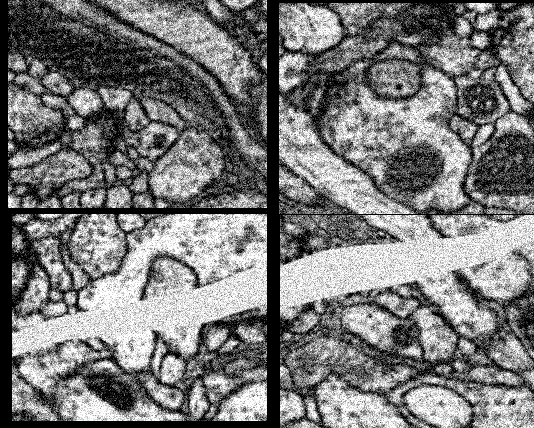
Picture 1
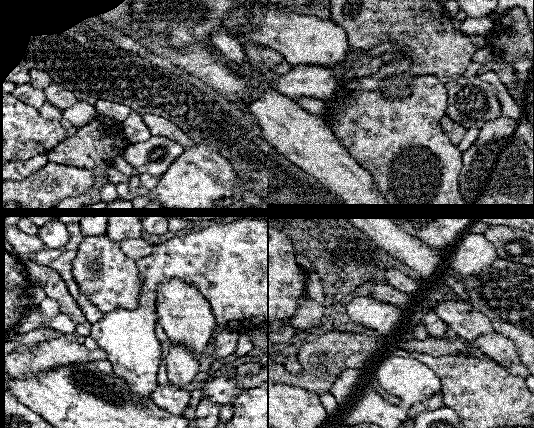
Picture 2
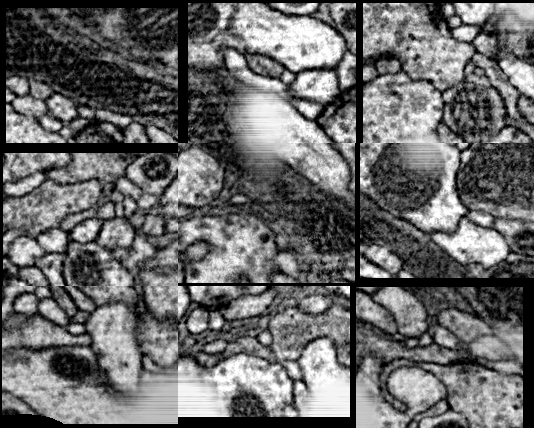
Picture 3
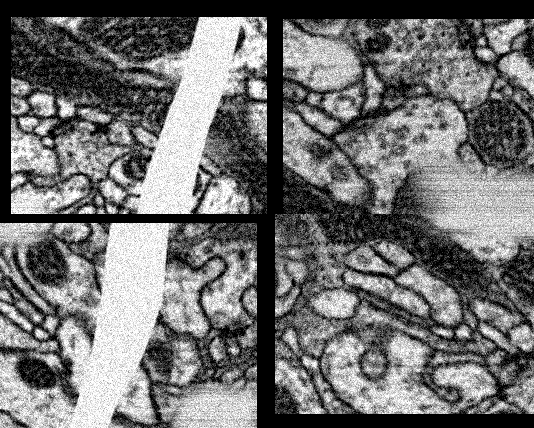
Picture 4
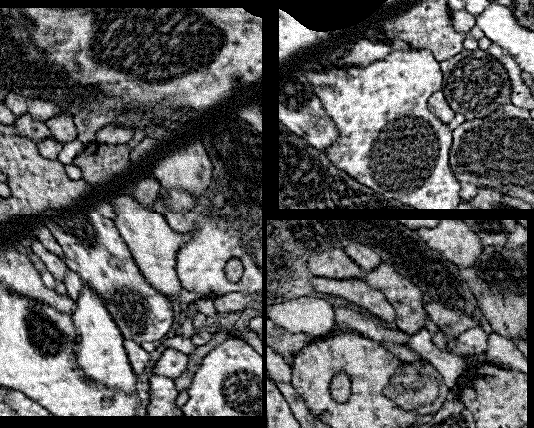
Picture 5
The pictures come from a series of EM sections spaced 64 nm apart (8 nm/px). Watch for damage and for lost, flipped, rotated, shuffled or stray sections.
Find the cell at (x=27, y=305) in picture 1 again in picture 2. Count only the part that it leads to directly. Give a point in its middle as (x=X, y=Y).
(x=49, y=309)

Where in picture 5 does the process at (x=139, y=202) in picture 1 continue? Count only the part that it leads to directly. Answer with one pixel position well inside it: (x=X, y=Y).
(x=145, y=192)

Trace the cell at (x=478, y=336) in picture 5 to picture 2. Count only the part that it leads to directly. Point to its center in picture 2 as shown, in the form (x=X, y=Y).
(x=503, y=350)

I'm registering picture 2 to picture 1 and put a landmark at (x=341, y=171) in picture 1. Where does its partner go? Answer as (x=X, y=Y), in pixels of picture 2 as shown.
(x=355, y=175)

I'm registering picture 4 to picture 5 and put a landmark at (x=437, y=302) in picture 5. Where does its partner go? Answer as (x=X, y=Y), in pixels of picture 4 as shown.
(x=475, y=300)

